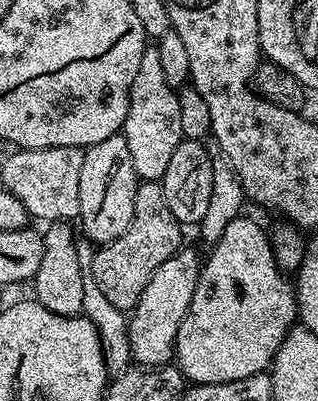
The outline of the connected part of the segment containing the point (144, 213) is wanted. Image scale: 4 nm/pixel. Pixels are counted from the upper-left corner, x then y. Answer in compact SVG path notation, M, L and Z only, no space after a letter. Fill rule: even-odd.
M141 180L135 190L135 214L131 218L131 226L118 240L107 246L96 249L93 272L95 283L103 295L121 312L128 313L139 302L147 282L151 282L151 274L183 247L181 240L183 225L171 214L167 206L167 198L163 198L160 183L155 180Z

